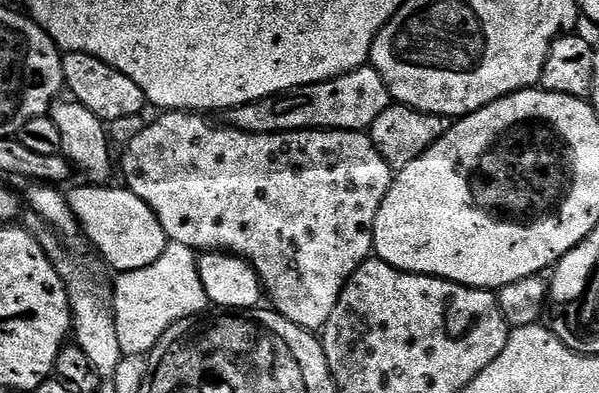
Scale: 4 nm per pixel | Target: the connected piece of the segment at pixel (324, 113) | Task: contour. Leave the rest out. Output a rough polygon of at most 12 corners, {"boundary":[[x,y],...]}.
{"boundary":[[364,65],[226,112],[226,126],[366,132],[392,106]]}

